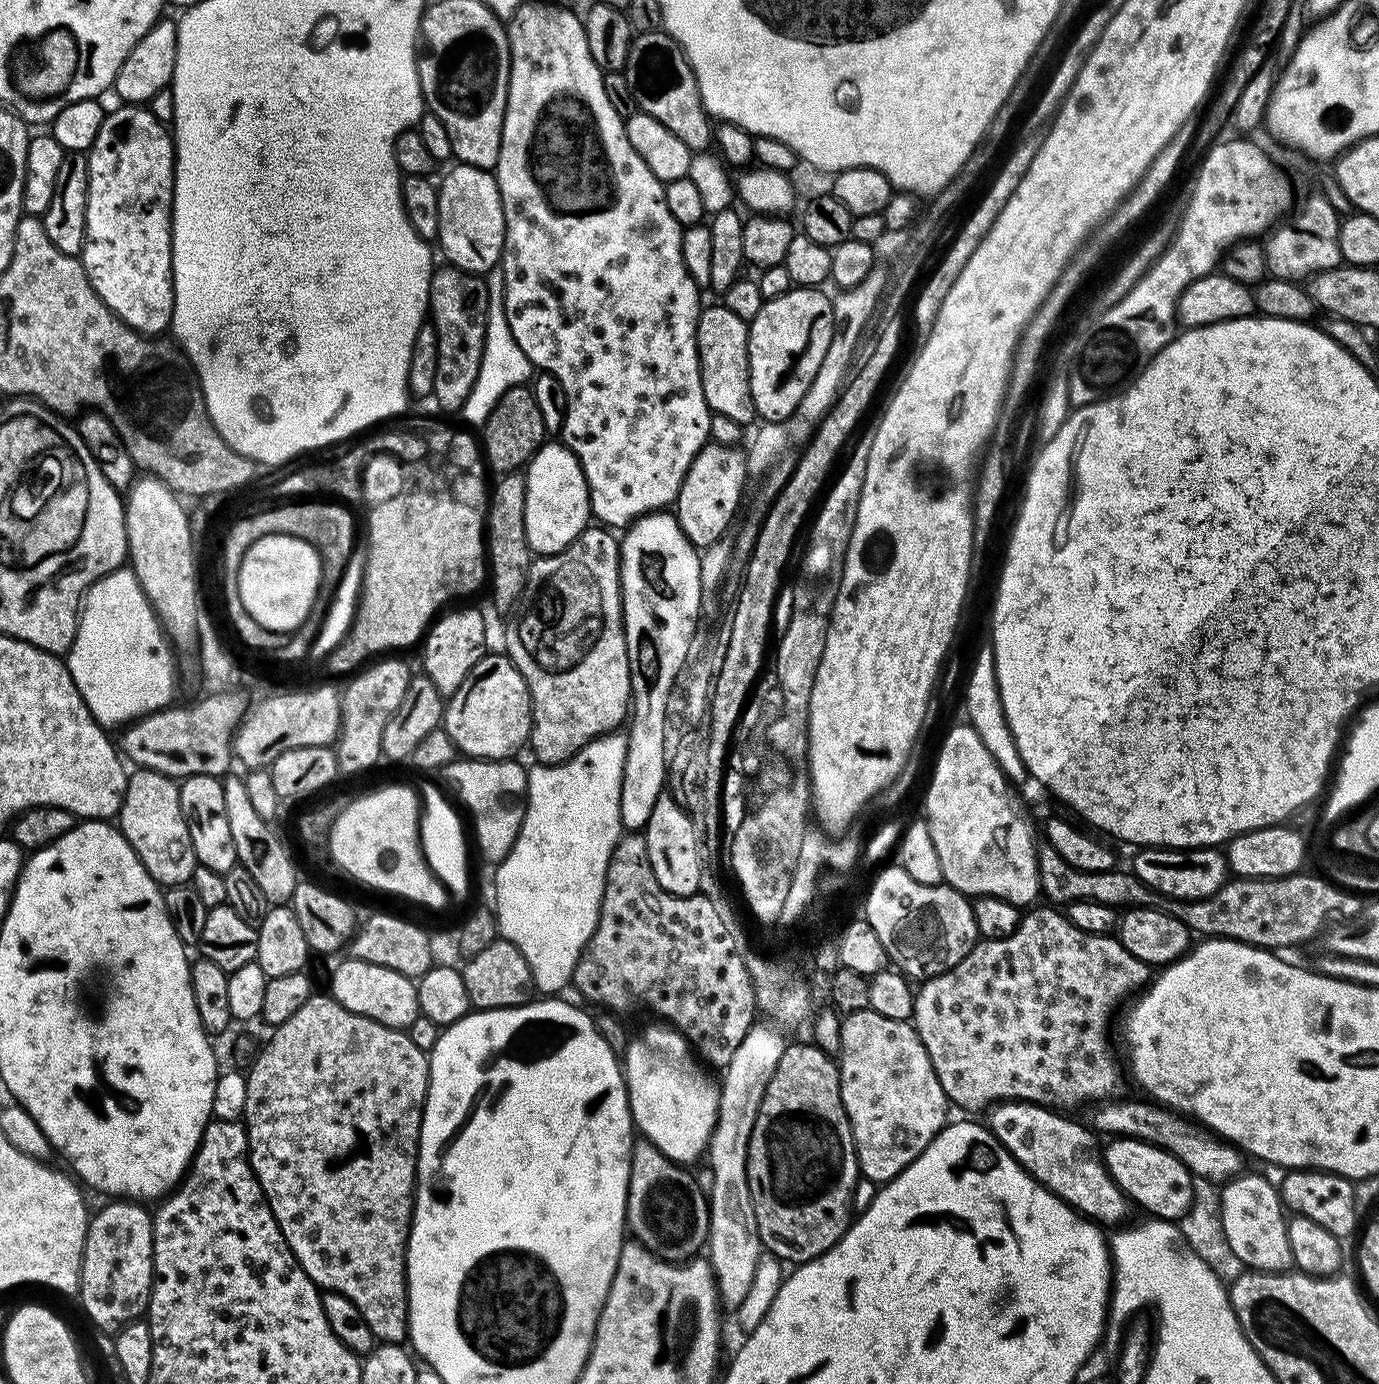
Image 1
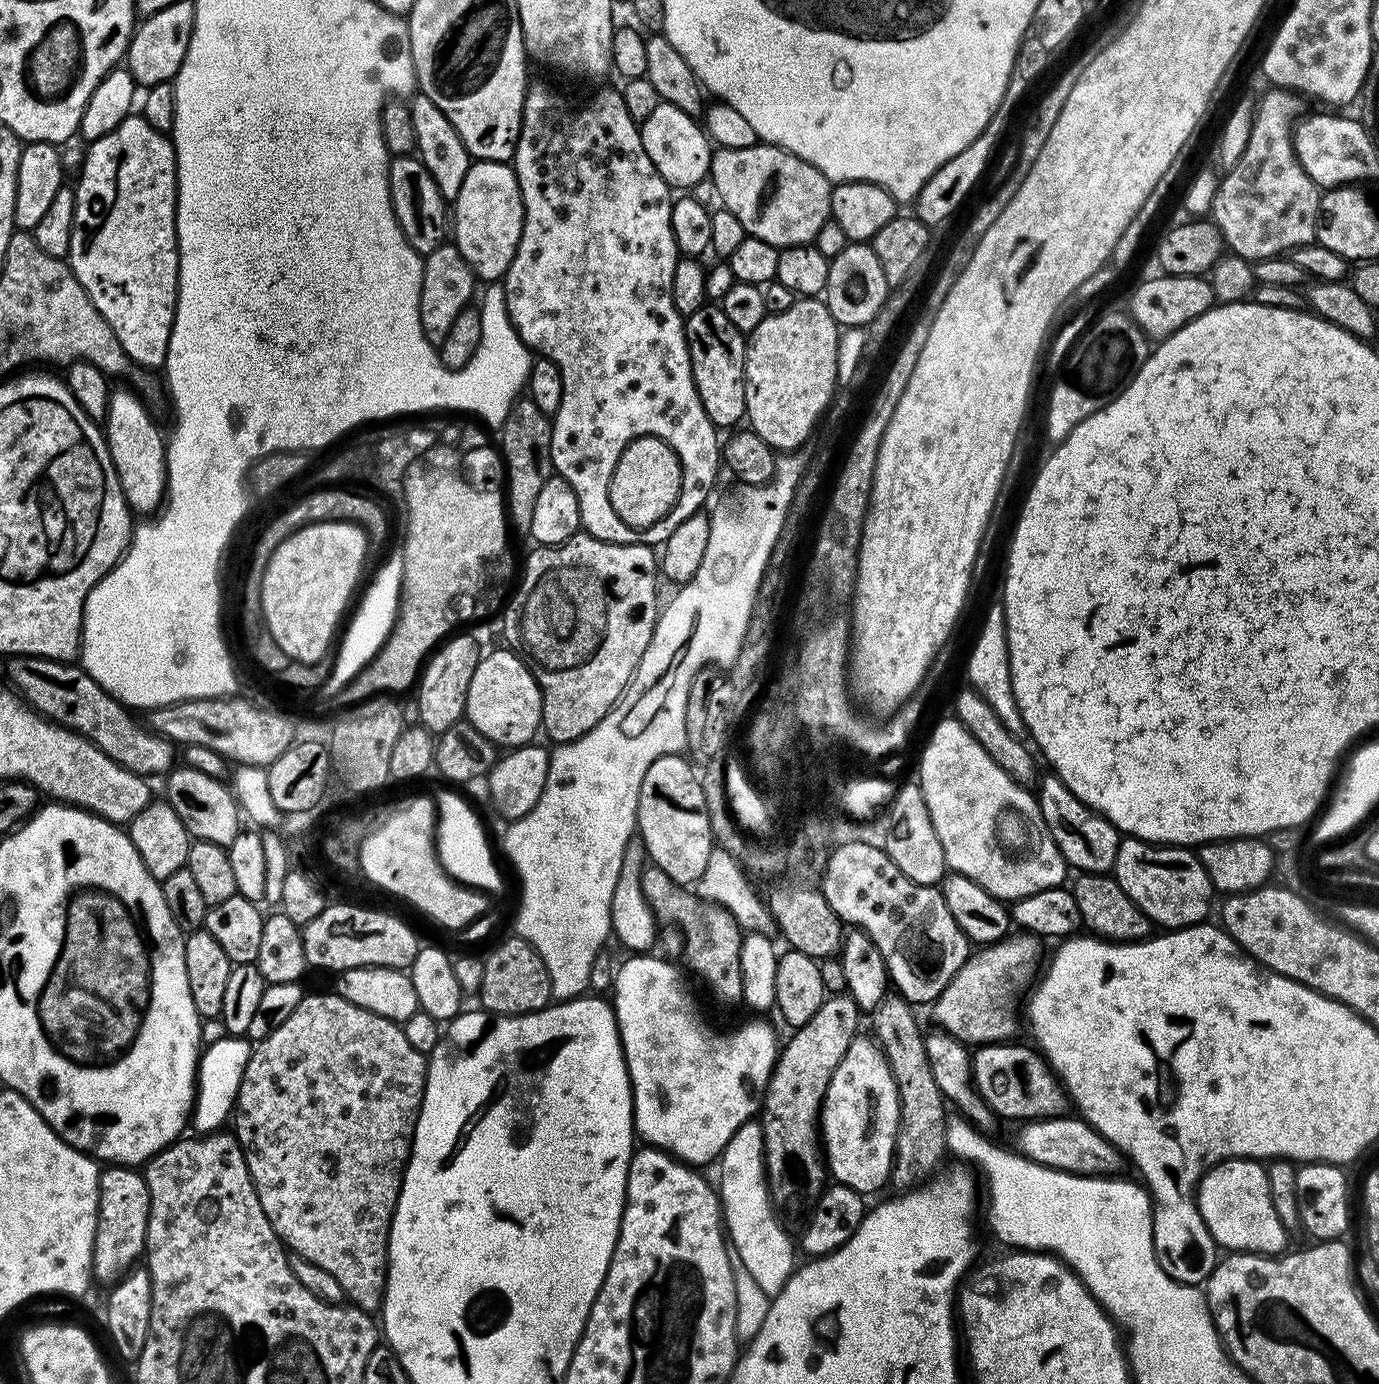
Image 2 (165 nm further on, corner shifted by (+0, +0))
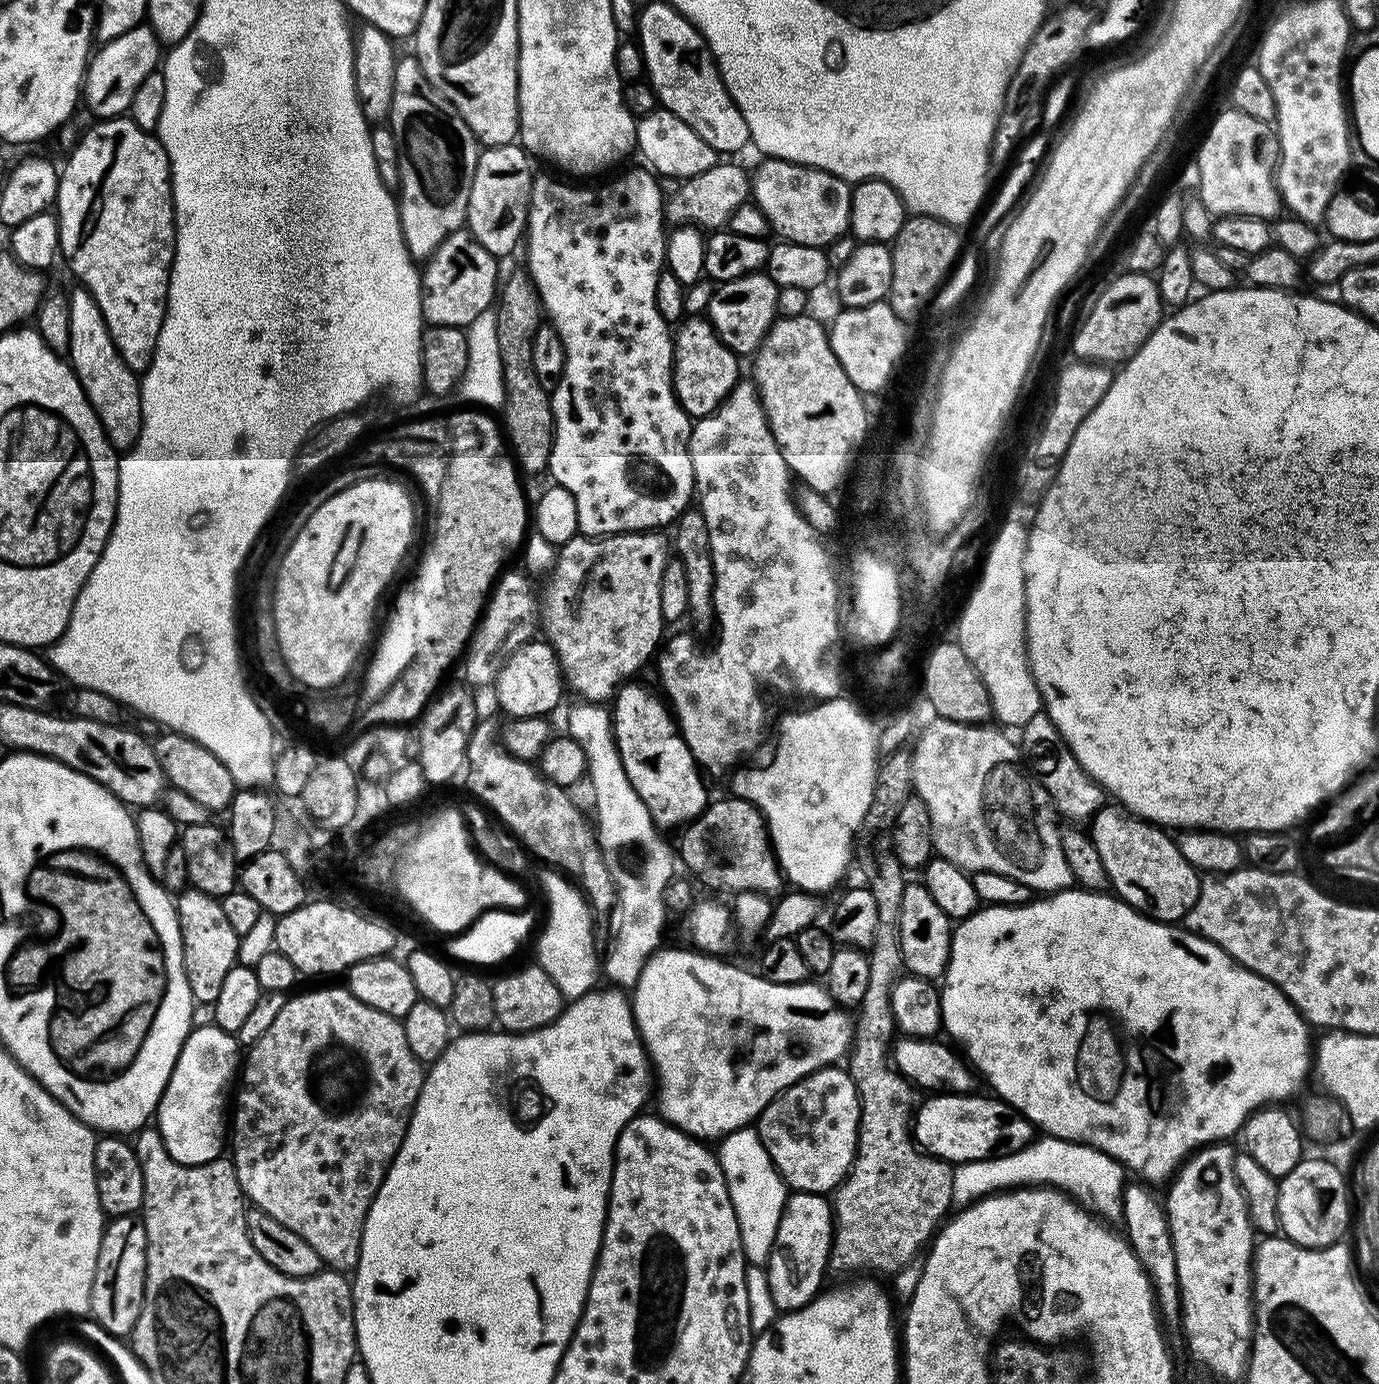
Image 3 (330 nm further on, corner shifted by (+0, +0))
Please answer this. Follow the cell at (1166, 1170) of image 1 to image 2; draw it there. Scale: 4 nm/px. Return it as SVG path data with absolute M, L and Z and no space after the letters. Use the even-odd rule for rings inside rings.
M1075 1115L1054 1116L1050 1120L1034 1120L1023 1125L1016 1136L1015 1151L1025 1161L1056 1168L1062 1172L1079 1173L1082 1176L1107 1177L1116 1168L1116 1145L1097 1132L1087 1120Z

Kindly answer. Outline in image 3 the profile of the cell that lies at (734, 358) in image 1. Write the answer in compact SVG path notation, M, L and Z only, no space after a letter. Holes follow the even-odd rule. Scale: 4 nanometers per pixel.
M689 315L680 326L674 332L676 357L672 359L672 385L681 408L686 410L688 416L708 416L716 412L734 386L741 383L742 360L720 341L714 326L703 315Z

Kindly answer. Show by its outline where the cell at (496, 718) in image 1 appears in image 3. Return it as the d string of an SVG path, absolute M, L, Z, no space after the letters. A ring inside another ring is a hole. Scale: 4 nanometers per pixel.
M536 638L517 650L512 657L502 666L494 681L496 700L504 712L509 712L509 717L517 716L542 716L547 717L548 712L556 708L560 700L560 684L562 688L562 673L560 659L552 645L543 639Z

